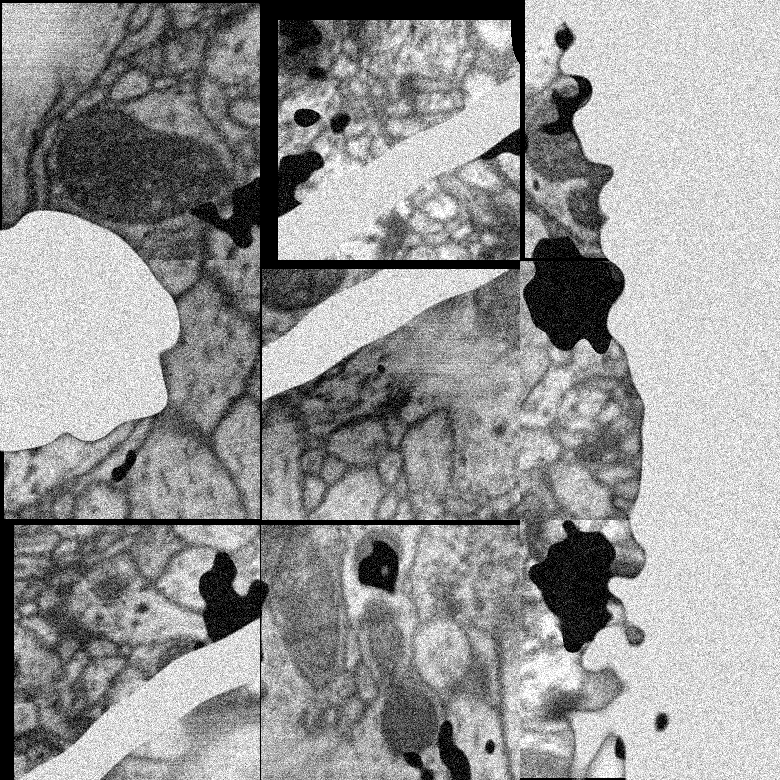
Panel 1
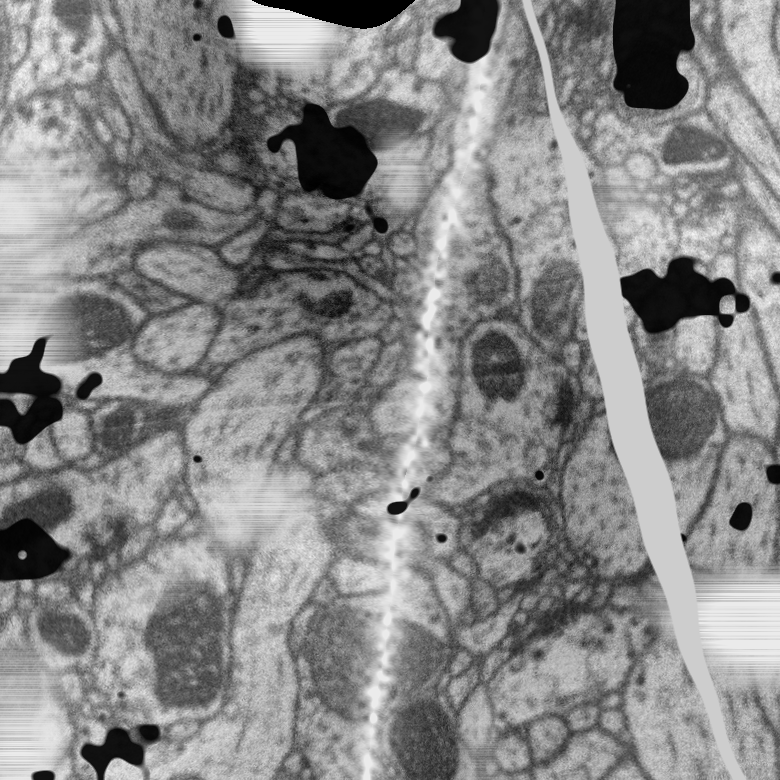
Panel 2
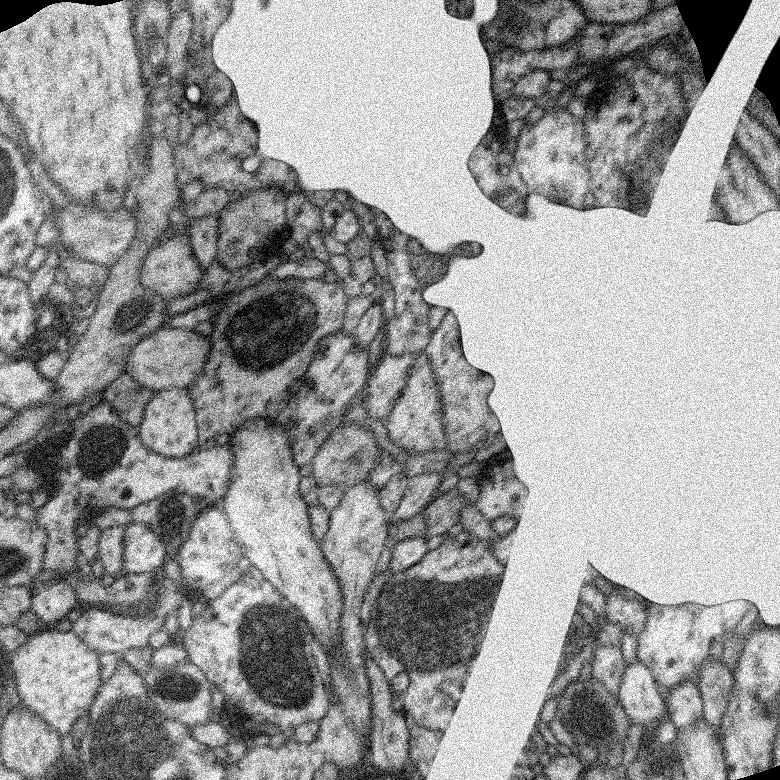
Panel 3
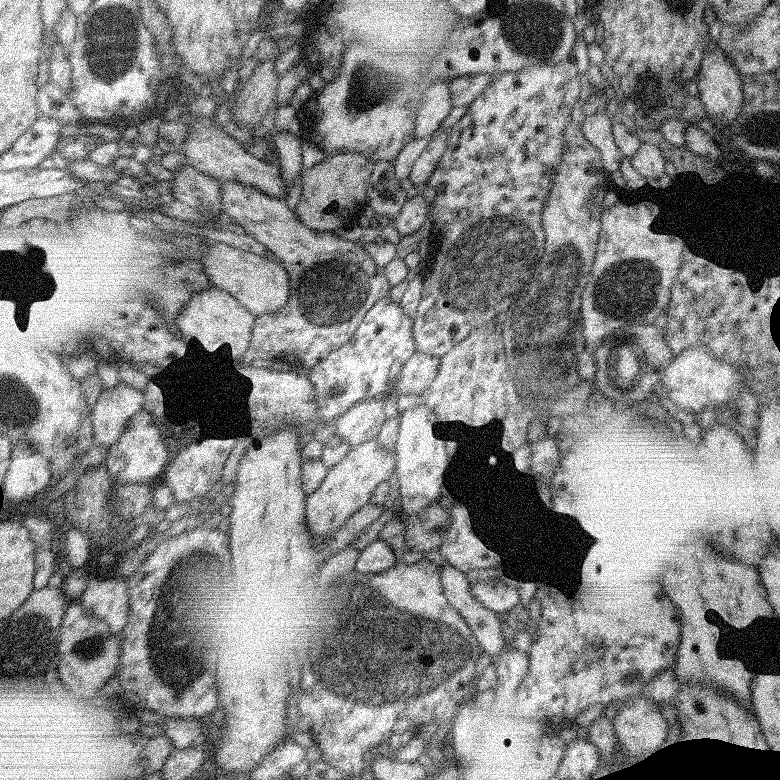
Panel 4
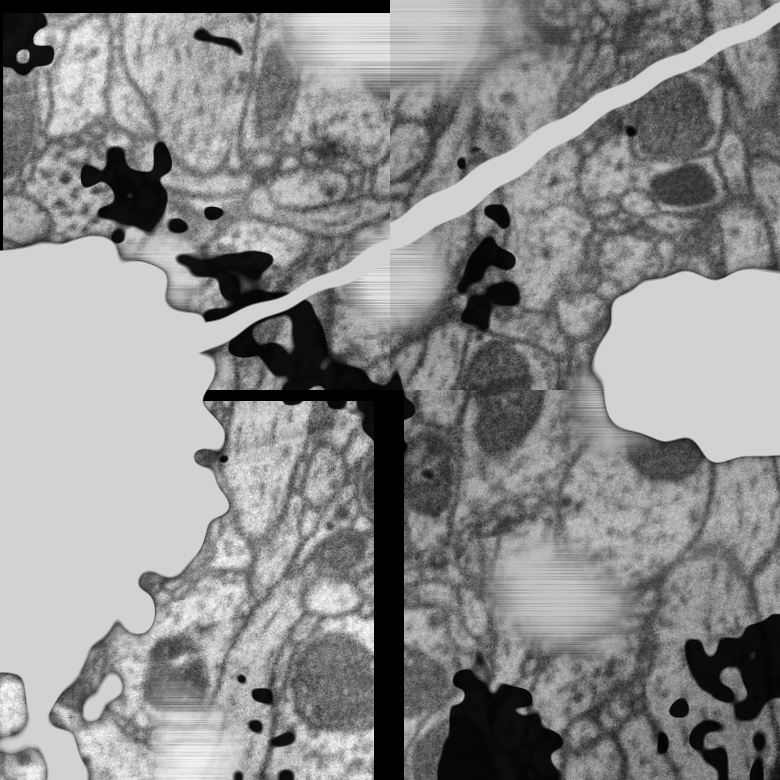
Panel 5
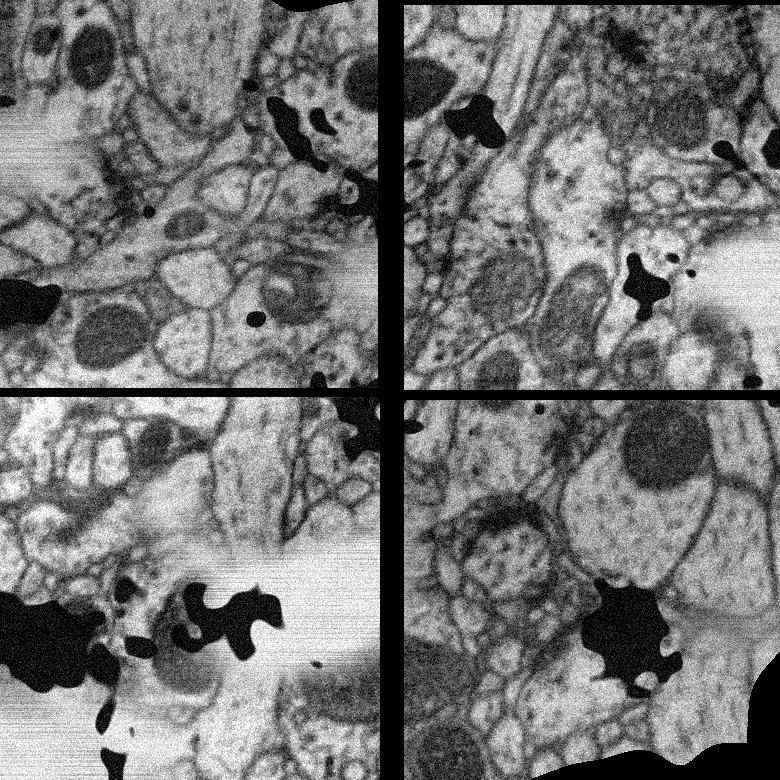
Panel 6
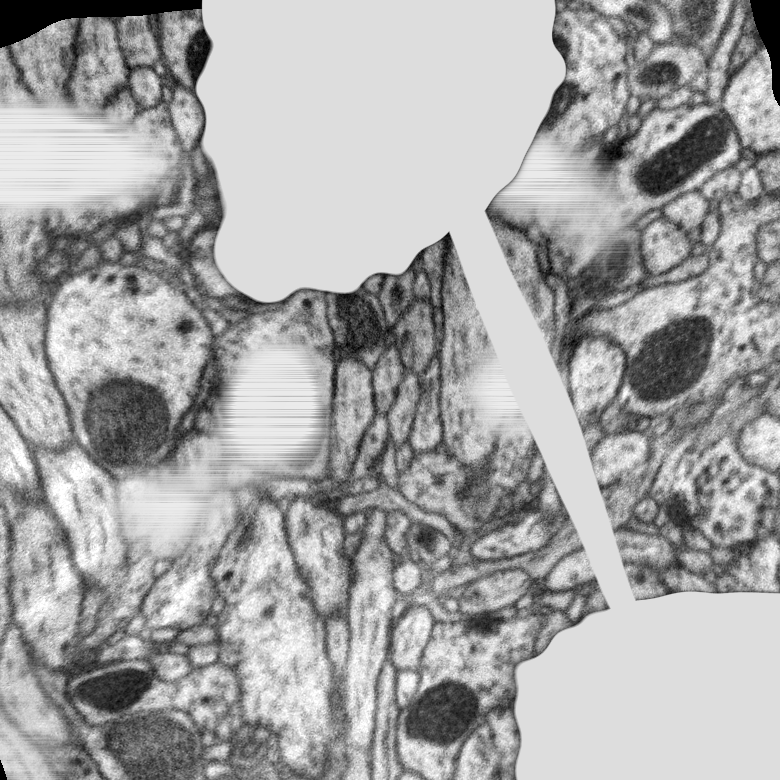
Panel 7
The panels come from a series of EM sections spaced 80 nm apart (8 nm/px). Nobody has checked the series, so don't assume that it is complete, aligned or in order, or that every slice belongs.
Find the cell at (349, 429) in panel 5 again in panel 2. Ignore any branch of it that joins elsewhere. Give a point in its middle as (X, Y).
(386, 371)

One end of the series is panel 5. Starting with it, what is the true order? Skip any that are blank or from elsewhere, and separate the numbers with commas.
5, 7, 2, 6, 3, 1, 4

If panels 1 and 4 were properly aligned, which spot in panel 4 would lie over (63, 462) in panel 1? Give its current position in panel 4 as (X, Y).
(598, 680)

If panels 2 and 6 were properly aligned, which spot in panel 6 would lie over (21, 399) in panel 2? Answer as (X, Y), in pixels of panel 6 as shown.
(61, 418)

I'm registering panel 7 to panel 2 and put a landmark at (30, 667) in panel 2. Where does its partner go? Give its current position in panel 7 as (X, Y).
(684, 38)

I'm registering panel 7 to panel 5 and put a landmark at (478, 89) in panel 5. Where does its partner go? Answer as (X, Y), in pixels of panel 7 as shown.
(359, 718)

